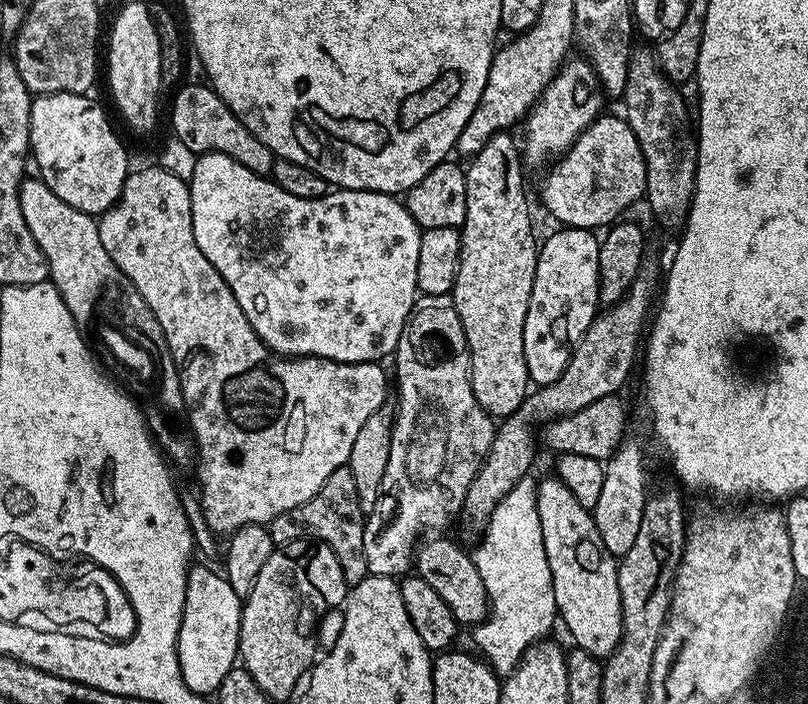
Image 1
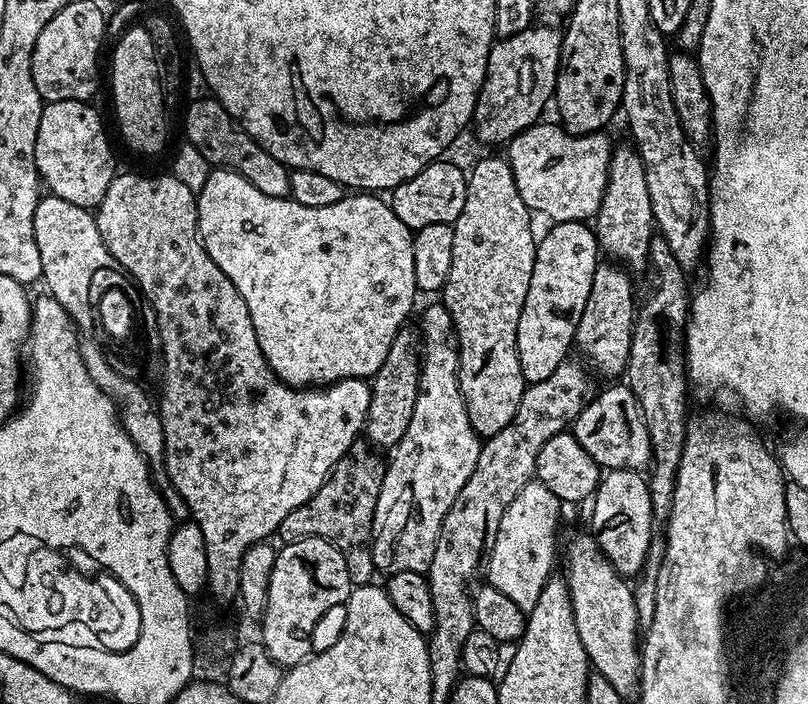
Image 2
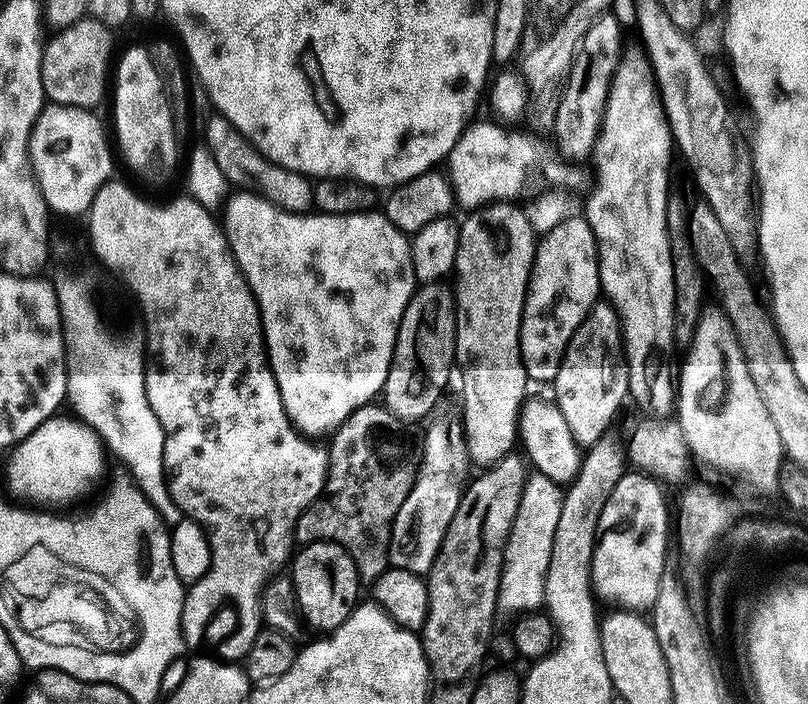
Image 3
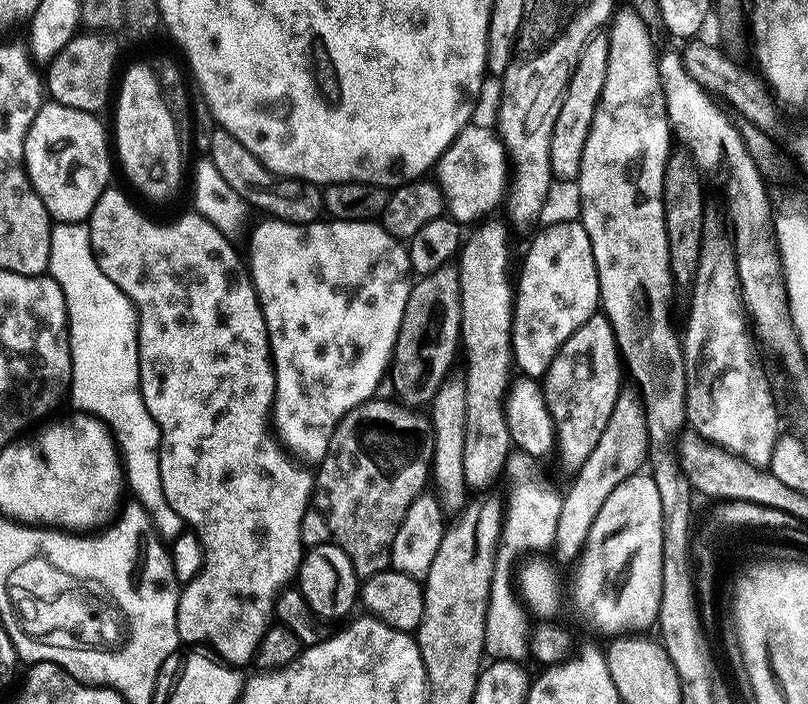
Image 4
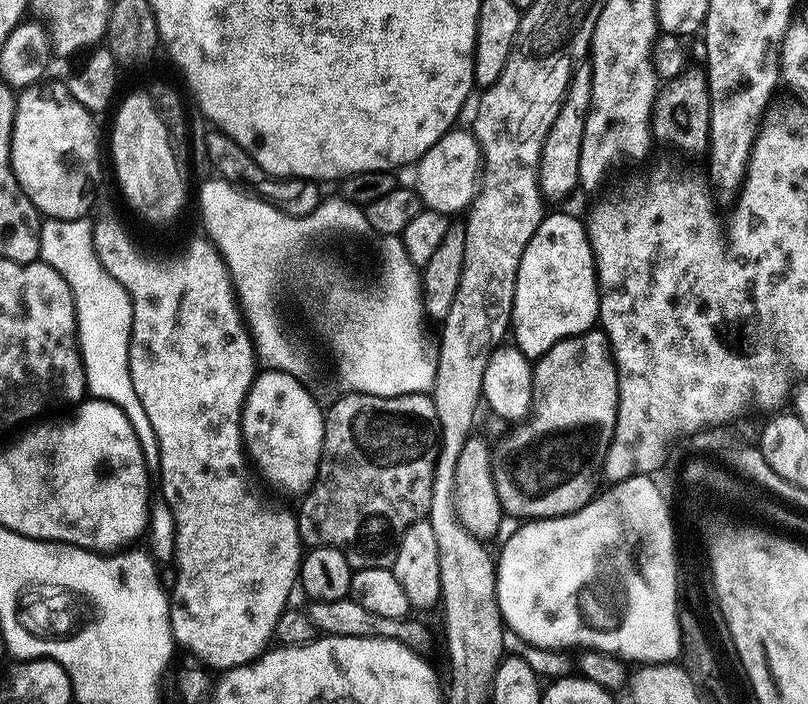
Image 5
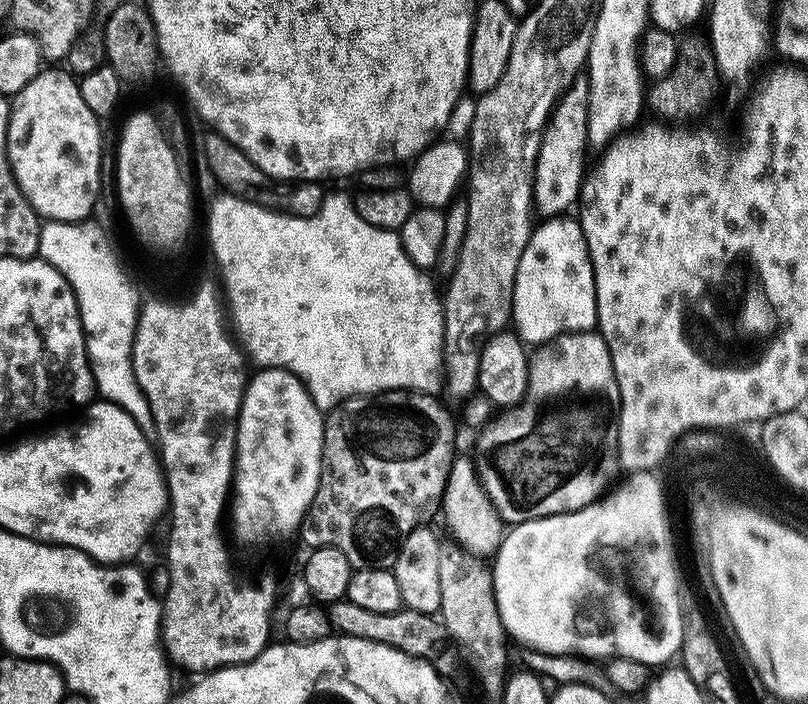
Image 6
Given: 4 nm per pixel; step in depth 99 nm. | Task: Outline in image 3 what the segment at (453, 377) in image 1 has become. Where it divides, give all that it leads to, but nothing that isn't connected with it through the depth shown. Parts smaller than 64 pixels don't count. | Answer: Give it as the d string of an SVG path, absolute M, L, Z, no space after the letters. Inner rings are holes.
M435 416L427 421L424 449L421 447L418 452L416 481L412 483L412 489L406 494L406 502L402 502L394 518L388 543L388 562L391 567L421 574L427 574L436 561L442 538L446 538L446 530L450 526L450 518L454 518L454 510L458 510L458 502L464 497L470 469L461 421L451 420L448 416Z

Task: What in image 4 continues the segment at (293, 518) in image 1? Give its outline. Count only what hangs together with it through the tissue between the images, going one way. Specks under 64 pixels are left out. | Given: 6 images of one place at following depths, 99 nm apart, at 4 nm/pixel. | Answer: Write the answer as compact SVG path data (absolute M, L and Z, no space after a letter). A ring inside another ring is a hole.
M373 398L356 404L336 423L328 449L314 472L310 506L300 523L300 543L333 544L350 558L357 577L373 576L392 563L392 543L410 506L425 491L432 471L432 421L403 402Z

